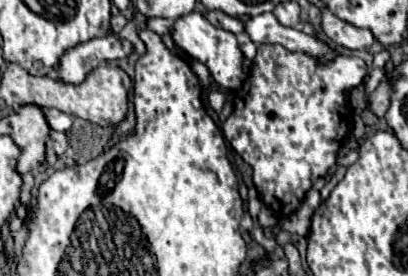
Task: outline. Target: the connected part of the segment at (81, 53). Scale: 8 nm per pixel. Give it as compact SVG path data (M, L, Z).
M109 34L105 38L93 38L69 48L59 58L59 64L53 68L53 76L65 84L81 84L87 74L101 62L119 60L129 56L131 52L133 46L115 34Z

